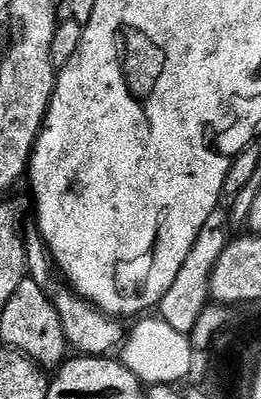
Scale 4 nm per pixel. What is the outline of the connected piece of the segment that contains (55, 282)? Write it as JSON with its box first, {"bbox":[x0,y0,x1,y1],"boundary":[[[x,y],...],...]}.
{"bbox":[23,226,126,357],"boundary":[[[29,226],[23,232],[25,238],[25,263],[28,279],[34,280],[47,294],[47,298],[55,306],[59,314],[59,322],[63,322],[63,334],[66,345],[74,348],[74,353],[83,356],[108,357],[120,349],[126,335],[126,329],[121,329],[122,321],[99,311],[94,304],[87,303],[78,296],[64,279],[59,275],[57,265],[53,262],[53,255],[49,252],[47,242],[41,236],[36,226]]]}

